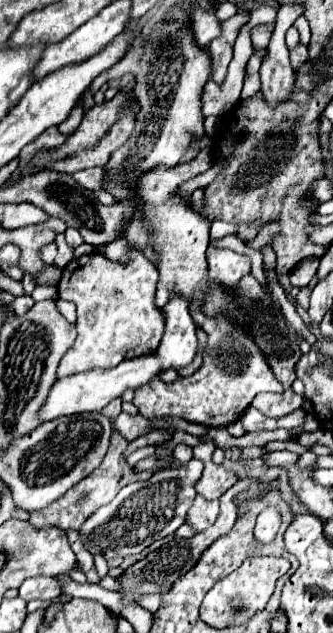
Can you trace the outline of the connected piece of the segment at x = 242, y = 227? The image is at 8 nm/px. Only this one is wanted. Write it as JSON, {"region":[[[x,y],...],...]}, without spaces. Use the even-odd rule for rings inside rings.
{"region":[[[238,224],[238,234],[236,234],[236,236],[238,236],[240,240],[248,242],[248,240],[256,238],[258,230],[260,230],[260,226],[258,226],[258,224]]]}

